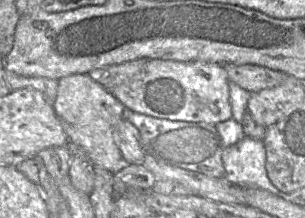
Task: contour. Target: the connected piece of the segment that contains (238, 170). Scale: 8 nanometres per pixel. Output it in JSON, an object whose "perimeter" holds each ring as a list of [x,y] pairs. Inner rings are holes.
{"perimeter":[[[245,136],[236,144],[224,147],[222,161],[224,177],[230,183],[267,190],[286,200],[287,194],[277,189],[267,175],[263,140]]]}

